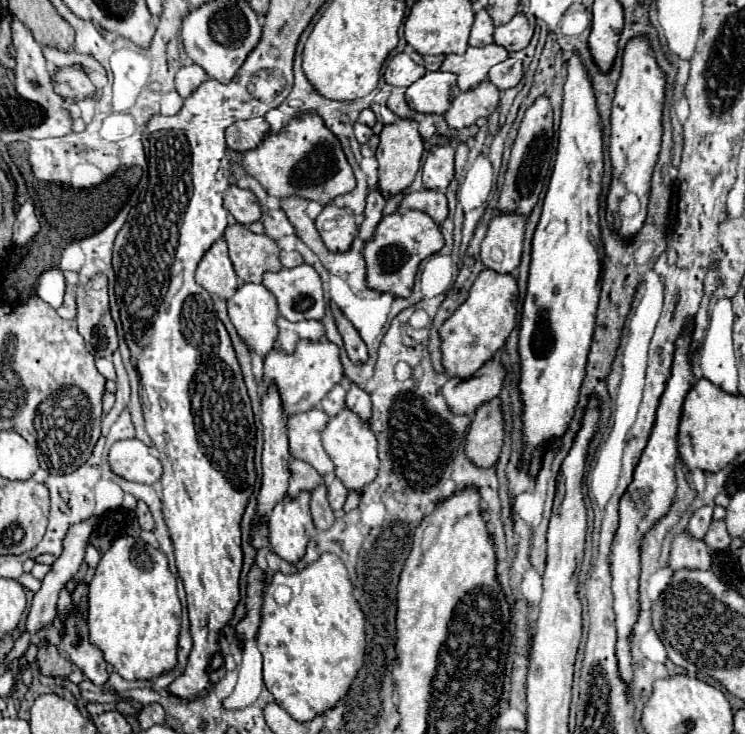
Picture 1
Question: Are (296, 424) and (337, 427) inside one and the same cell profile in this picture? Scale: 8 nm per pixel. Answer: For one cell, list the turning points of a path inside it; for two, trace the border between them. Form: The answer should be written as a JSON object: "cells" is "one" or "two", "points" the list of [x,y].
{"cells":"two","points":[[329,417],[328,425],[322,432],[321,441],[326,454],[332,459],[333,474]]}

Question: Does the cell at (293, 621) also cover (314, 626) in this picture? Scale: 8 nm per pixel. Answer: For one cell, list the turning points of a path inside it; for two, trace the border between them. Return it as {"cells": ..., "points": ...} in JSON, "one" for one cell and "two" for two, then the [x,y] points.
{"cells":"one","points":[[304,622]]}

